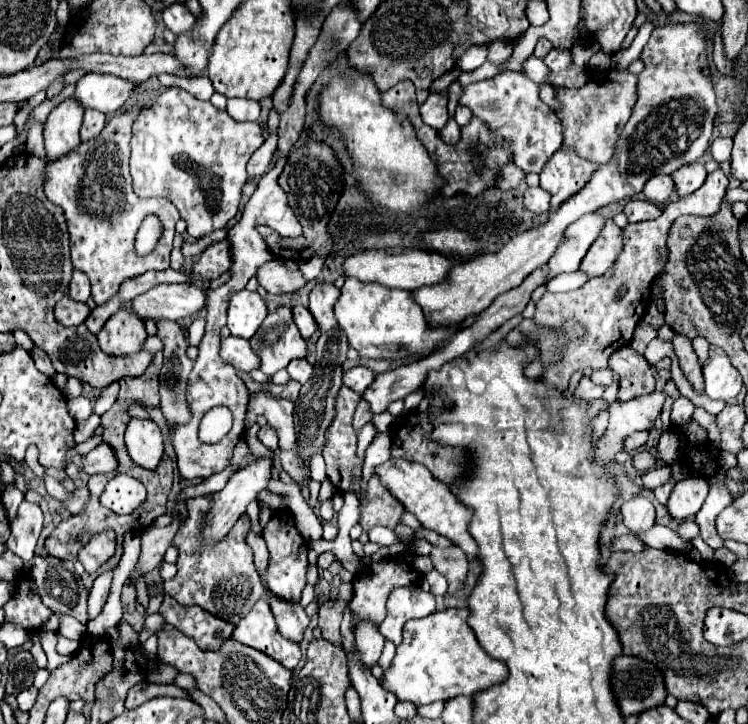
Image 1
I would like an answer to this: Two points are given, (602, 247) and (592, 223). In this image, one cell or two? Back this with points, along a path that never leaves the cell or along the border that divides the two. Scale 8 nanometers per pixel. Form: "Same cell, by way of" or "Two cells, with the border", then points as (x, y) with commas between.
Two cells, with the border (579, 269), (591, 244), (599, 237), (607, 218)

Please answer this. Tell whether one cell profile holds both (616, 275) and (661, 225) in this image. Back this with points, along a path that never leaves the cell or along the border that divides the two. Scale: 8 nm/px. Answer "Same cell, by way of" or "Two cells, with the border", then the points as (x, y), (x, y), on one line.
Same cell, by way of (661, 234)

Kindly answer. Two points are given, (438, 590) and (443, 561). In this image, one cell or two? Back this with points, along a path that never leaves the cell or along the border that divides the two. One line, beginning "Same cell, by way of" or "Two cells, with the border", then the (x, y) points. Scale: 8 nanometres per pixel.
Two cells, with the border (435, 569), (441, 572), (441, 574), (443, 574), (443, 576), (445, 576), (445, 578), (448, 580), (448, 593)

